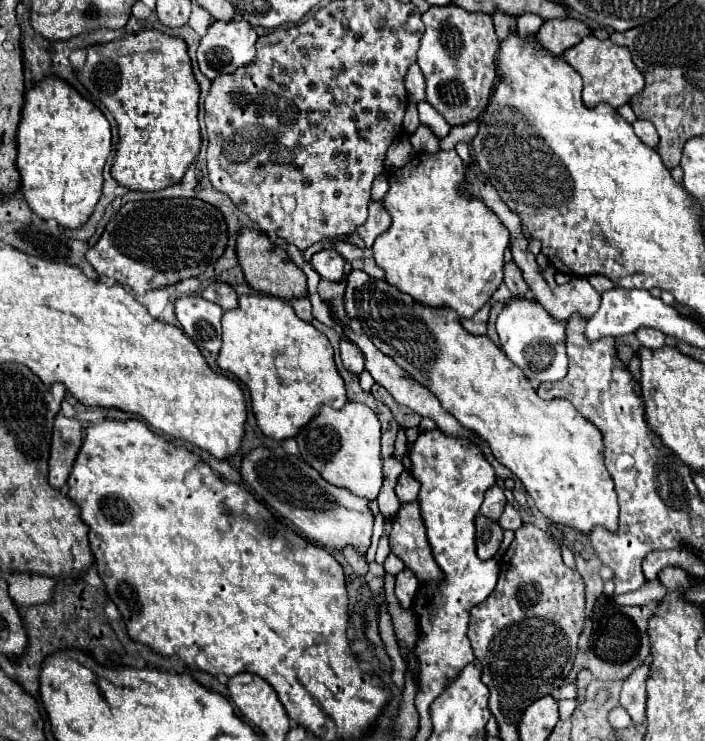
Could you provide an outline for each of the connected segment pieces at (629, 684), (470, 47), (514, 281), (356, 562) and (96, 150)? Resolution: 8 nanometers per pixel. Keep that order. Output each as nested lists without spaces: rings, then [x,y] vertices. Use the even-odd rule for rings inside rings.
[[[643,663],[623,681],[619,703],[627,709],[627,713],[635,723],[641,723],[645,717],[645,703],[647,703],[645,679],[649,679],[649,673],[651,673],[651,667]]]
[[[457,5],[447,7],[429,7],[423,13],[425,33],[421,37],[421,47],[417,51],[417,65],[423,71],[427,83],[427,103],[431,103],[451,127],[477,121],[489,103],[491,85],[495,81],[495,53],[497,53],[497,35],[493,29],[493,19],[487,13],[469,13]]]
[[[513,261],[505,263],[505,285],[509,287],[509,291],[513,293],[513,297],[527,297],[529,295],[529,287],[521,275],[521,271],[517,269],[517,265]]]
[[[347,547],[345,551],[343,551],[343,555],[345,555],[345,559],[349,561],[349,565],[353,567],[353,573],[355,575],[359,575],[359,577],[365,577],[367,575],[367,561],[365,561],[365,557],[361,557],[355,549],[351,549],[351,547]]]
[[[43,79],[43,83],[33,83],[31,89],[25,93],[25,107],[23,117],[17,131],[17,169],[21,173],[21,193],[33,213],[41,219],[55,219],[59,225],[77,229],[81,227],[95,209],[95,203],[101,197],[103,185],[103,165],[111,153],[111,129],[109,121],[95,107],[87,101],[77,89],[63,79]]]

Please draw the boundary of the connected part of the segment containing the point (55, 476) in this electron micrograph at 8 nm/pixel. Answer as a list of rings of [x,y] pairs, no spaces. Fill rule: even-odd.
[[[63,413],[57,415],[51,439],[49,455],[49,483],[55,489],[63,489],[73,469],[75,457],[83,441],[83,425],[77,419],[69,419]]]

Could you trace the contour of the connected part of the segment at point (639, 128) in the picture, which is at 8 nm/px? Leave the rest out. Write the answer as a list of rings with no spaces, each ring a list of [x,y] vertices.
[[[637,119],[635,123],[633,123],[633,129],[635,129],[635,133],[637,133],[637,137],[647,145],[647,147],[657,147],[657,143],[659,143],[659,135],[657,135],[657,131],[655,131],[655,127],[649,123],[649,121],[641,121],[641,119]]]

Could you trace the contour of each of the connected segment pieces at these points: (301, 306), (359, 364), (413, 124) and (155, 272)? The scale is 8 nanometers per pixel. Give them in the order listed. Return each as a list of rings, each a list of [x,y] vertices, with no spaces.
[[[291,299],[291,305],[293,305],[295,313],[299,315],[299,319],[303,319],[305,323],[311,323],[313,321],[313,313],[311,313],[309,299]]]
[[[341,341],[341,359],[343,359],[345,369],[351,373],[361,373],[365,367],[365,359],[359,353],[359,349],[347,341]]]
[[[409,103],[407,105],[407,111],[405,111],[405,117],[403,117],[403,127],[407,133],[413,133],[419,125],[419,117],[417,117],[417,107],[415,103]]]
[[[159,199],[159,201],[135,201],[125,203],[115,219],[111,219],[99,237],[99,241],[87,251],[87,261],[101,277],[115,279],[129,287],[137,295],[145,295],[149,289],[163,289],[189,277],[199,277],[207,265],[215,263],[227,247],[227,223],[215,207],[201,199]]]

